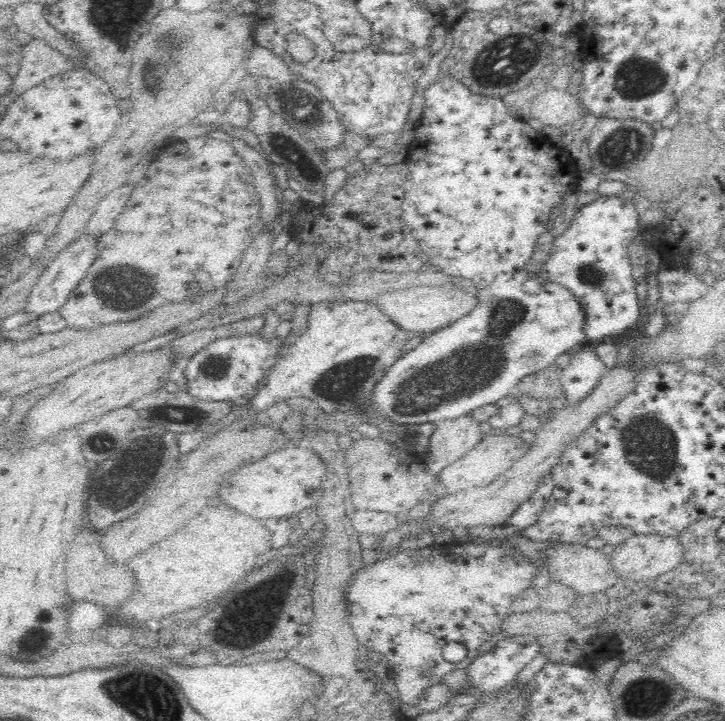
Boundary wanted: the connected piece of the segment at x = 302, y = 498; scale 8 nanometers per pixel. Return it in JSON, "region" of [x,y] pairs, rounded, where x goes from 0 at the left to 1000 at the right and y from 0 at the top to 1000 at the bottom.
{"region":[[[392,621],[370,630],[331,655],[317,660],[303,674],[303,691],[317,705],[326,705],[342,716],[353,718],[394,718],[406,716],[425,702],[436,699],[444,688],[444,666],[450,660],[450,644],[422,621]]]}

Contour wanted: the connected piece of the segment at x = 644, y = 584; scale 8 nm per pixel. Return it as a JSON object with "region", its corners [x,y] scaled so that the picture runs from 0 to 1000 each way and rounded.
{"region":[[[880,739],[865,746],[859,755],[850,756],[848,760],[840,770],[844,774],[844,784],[855,803],[865,807],[866,814],[873,818],[897,814],[905,807],[905,802],[926,793],[943,778],[945,761],[932,745]]]}

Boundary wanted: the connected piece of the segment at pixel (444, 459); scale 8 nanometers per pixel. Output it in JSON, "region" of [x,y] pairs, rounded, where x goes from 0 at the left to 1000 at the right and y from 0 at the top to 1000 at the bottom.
{"region":[[[648,573],[606,584],[593,605],[592,627],[582,637],[586,646],[596,659],[607,657],[607,652],[626,644],[662,613],[662,599],[662,585]]]}

